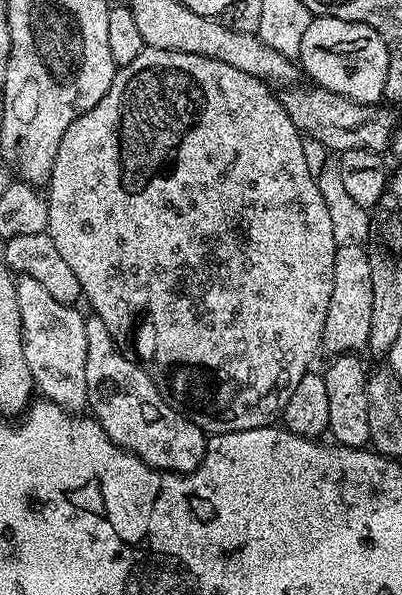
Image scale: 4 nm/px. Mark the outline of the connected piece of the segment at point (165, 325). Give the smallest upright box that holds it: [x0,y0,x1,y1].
[46,47,337,435]

